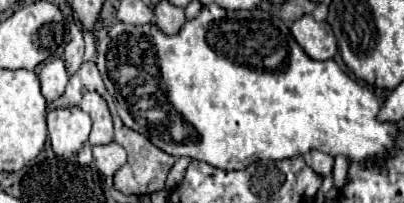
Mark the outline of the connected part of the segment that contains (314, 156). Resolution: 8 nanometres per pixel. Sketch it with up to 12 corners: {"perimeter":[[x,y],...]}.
{"perimeter":[[311,150],[303,156],[313,172],[329,176],[333,172],[333,156]]}

